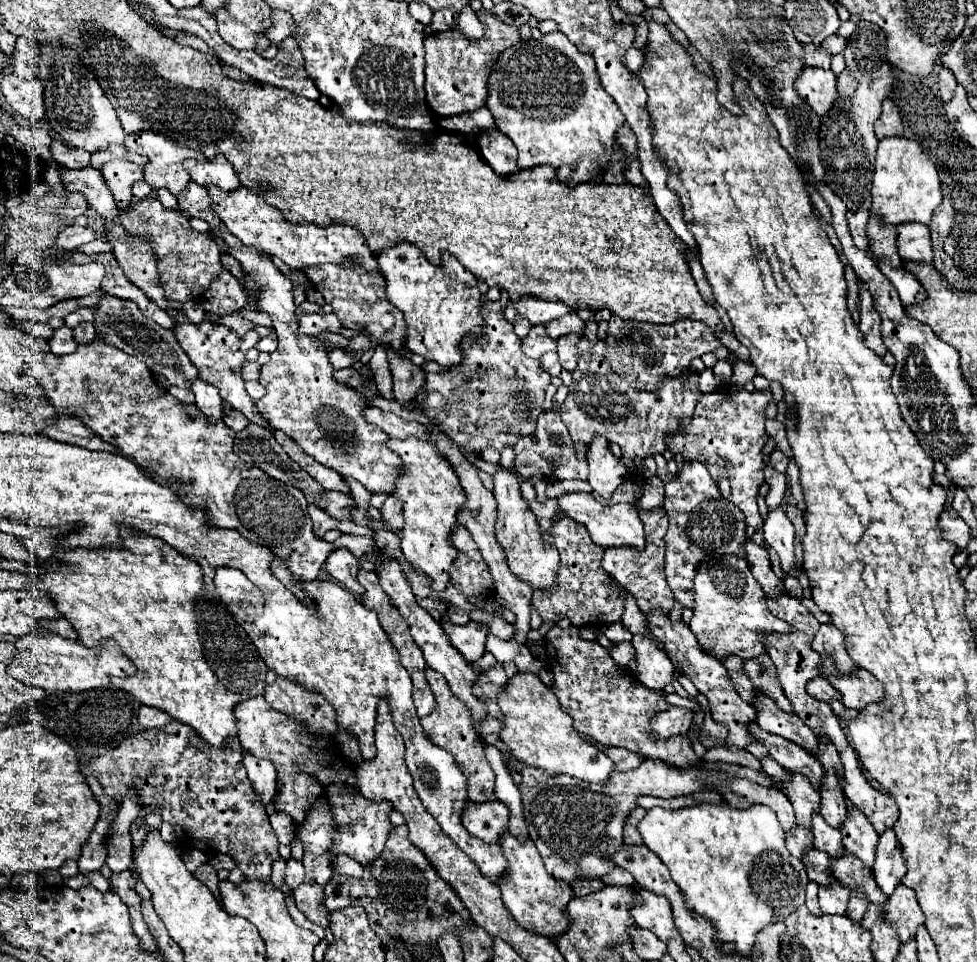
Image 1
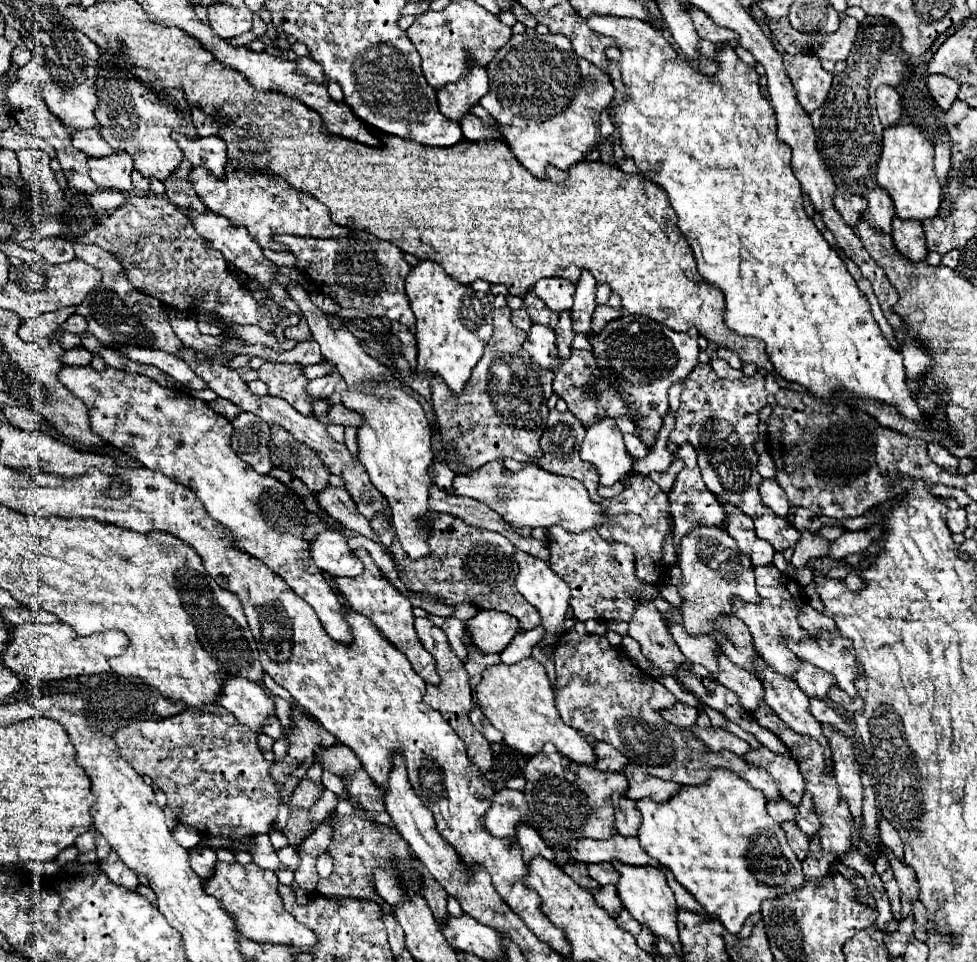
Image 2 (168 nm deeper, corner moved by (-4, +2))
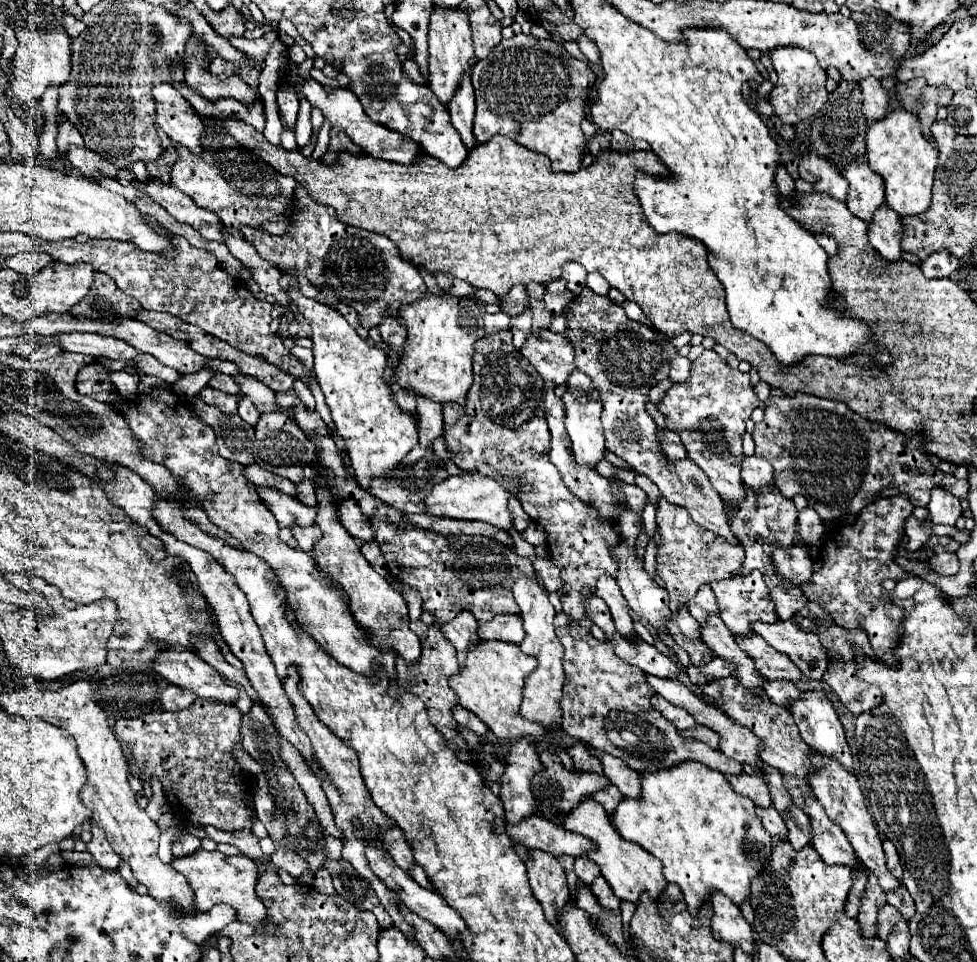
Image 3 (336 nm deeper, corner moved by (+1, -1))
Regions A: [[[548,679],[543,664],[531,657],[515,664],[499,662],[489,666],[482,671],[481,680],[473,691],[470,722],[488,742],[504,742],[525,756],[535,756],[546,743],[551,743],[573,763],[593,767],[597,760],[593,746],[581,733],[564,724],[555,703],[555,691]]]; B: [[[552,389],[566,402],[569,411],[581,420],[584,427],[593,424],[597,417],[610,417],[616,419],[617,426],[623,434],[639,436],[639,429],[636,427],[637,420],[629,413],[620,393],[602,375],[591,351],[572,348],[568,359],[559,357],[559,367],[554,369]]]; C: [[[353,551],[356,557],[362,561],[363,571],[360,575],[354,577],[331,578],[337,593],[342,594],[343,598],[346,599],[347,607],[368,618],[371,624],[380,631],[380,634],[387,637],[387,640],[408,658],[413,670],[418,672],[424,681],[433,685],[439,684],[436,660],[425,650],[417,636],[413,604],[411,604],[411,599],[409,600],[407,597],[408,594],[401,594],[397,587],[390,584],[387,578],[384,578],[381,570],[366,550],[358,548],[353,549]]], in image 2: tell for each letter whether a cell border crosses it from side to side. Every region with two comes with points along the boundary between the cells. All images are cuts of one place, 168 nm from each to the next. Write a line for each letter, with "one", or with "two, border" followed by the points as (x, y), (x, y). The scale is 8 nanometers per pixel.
A: two, border (474, 705), (502, 735), (503, 741)
B: one
C: one

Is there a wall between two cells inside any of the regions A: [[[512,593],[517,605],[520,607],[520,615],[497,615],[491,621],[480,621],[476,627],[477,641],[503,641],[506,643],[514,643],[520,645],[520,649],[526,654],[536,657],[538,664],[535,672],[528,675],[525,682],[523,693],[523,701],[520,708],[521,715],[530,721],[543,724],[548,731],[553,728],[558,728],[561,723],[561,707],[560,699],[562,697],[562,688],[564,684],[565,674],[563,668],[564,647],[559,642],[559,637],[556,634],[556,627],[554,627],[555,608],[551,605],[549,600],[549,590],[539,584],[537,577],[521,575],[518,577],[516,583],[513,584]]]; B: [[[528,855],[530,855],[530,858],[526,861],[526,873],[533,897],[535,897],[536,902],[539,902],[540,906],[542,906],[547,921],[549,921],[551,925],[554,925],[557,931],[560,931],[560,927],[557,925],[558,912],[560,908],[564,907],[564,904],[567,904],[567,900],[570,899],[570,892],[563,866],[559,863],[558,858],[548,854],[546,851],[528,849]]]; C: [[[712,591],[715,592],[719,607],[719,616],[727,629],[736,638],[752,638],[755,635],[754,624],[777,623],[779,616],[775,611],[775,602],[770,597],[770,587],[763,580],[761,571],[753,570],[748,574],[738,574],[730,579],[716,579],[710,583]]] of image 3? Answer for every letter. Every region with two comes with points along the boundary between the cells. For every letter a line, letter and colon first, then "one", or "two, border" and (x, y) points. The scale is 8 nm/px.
A: two, border (520, 615), (523, 629), (523, 638), (520, 644)
B: one
C: one

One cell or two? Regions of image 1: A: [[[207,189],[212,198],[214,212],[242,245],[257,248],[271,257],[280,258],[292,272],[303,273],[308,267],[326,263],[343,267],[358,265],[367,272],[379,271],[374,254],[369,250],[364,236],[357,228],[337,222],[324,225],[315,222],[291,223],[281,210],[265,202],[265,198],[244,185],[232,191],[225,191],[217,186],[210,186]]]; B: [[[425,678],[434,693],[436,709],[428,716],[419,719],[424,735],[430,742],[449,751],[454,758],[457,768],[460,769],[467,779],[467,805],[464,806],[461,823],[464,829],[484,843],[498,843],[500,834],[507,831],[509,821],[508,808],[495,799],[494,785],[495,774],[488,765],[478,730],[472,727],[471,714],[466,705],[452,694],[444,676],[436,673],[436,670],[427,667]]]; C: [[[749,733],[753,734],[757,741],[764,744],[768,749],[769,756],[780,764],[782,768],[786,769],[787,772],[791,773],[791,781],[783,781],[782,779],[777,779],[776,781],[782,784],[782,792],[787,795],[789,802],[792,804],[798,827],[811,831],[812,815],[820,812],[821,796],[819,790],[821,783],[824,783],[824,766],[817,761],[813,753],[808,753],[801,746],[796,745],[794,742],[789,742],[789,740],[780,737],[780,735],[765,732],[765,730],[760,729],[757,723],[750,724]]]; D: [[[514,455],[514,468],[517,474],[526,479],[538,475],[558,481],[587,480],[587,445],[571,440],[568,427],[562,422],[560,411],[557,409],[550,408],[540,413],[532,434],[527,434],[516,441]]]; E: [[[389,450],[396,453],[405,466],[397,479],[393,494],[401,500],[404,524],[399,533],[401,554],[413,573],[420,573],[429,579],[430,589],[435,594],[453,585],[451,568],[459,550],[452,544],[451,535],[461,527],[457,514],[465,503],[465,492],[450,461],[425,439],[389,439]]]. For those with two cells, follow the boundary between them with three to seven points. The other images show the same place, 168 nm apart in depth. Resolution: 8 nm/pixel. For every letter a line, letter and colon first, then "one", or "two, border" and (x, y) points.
A: one
B: two, border (494, 799), (484, 802), (467, 801)
C: two, border (791, 773), (801, 773), (818, 791)
D: one
E: one

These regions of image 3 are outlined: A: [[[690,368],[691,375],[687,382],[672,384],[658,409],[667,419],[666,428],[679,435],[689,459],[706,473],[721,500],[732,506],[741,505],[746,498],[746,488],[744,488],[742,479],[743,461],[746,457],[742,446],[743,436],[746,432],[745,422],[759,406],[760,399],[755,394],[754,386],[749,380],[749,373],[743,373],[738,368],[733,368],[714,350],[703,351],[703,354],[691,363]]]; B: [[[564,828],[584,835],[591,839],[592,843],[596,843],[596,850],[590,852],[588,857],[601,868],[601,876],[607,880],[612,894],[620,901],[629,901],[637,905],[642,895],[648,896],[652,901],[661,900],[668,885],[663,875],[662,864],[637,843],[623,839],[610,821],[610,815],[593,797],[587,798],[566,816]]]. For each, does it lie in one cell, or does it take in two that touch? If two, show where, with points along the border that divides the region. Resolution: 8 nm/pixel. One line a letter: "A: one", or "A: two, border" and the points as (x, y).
A: one
B: one

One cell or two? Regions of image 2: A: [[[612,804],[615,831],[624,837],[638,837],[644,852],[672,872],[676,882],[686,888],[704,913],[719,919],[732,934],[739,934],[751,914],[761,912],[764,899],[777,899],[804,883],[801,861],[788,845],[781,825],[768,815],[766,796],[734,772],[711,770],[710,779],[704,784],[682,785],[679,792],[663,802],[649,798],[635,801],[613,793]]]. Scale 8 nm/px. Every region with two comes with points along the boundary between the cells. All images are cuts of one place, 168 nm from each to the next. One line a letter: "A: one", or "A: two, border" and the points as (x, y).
A: two, border (635, 801), (635, 808), (641, 816), (636, 832), (637, 836)

